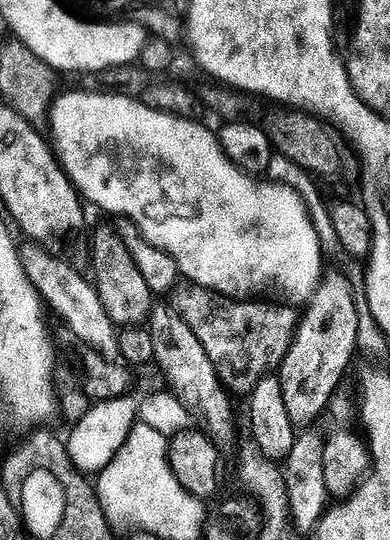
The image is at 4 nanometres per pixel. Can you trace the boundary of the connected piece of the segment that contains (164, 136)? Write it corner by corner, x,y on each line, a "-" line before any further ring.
106,92
110,94
64,94
59,93
54,99
54,105
50,110
49,133
54,133
52,146
56,151
56,157
66,172
75,190
87,203
99,206
102,210
107,210
110,214
123,214
130,222
138,225
138,230
147,238
155,251
163,250
166,254
174,257
174,262
178,265
178,270
183,274
187,283
195,286
203,286
205,290
215,290
226,298
236,298
239,300
250,300
255,296
281,296
291,303
309,303
317,292
319,283
323,279
324,267
322,261
324,255
317,238
313,222
309,218
300,195
292,187
283,185
275,180
259,180
255,175
246,174
239,166
234,166
232,160
223,152
222,145
219,144
215,131
205,130
202,126
197,126
197,121
188,118
177,118
171,114
161,114
158,110
153,110
151,106
146,106
136,98
127,96
122,92

